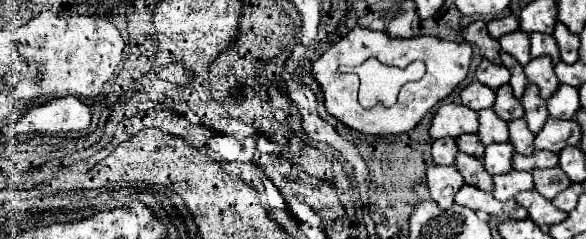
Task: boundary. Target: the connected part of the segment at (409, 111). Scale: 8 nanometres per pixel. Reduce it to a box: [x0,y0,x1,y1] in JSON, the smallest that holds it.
[313,27,473,135]

